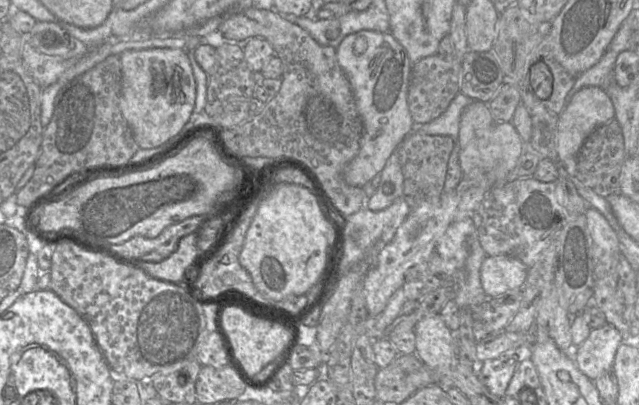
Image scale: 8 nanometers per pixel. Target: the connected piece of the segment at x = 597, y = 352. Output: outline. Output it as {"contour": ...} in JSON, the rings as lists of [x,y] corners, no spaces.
{"contour":[[[610,324],[591,329],[586,340],[574,354],[578,369],[589,379],[596,380],[607,372],[612,372],[614,359],[623,336]]]}

